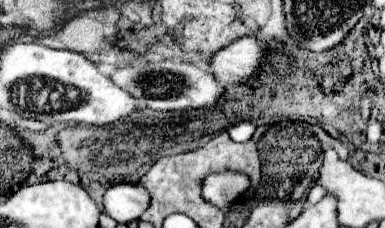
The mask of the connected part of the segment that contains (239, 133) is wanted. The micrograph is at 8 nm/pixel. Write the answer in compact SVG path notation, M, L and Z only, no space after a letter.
M241 121L241 123L233 125L233 127L229 127L227 133L233 141L245 142L253 137L253 129L255 129L255 125L251 121Z

